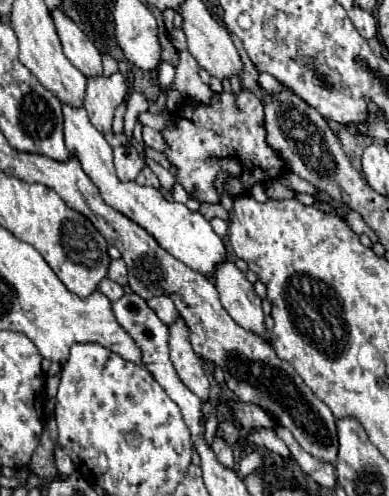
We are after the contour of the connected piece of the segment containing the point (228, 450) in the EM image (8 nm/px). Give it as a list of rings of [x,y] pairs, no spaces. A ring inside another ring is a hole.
[[[214,436],[214,442],[212,442],[212,448],[218,456],[218,460],[228,466],[228,468],[234,468],[234,456],[232,456],[232,446],[222,438],[222,436]]]

